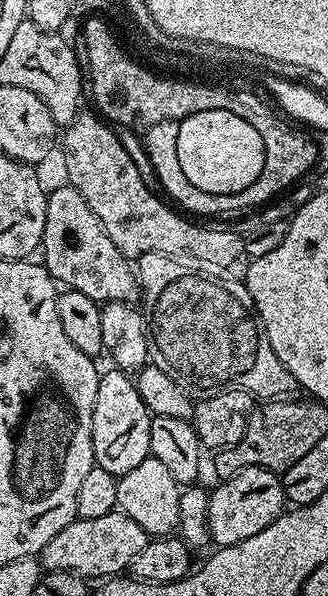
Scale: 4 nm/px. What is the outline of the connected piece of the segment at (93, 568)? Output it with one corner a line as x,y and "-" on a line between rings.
118,509
110,510
105,516
92,518
76,517
49,544
45,544
41,555
41,566
44,571
64,570
79,574
88,580
106,580
124,573
133,560
145,549
149,535
137,520
129,520

